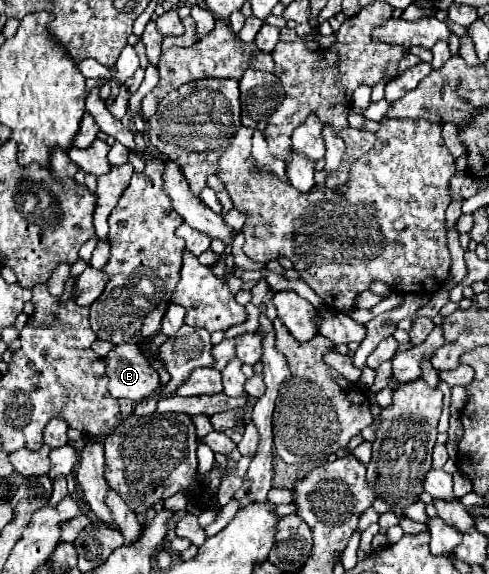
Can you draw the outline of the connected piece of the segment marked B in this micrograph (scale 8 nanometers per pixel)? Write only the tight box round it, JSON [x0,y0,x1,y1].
[105,345,161,401]

